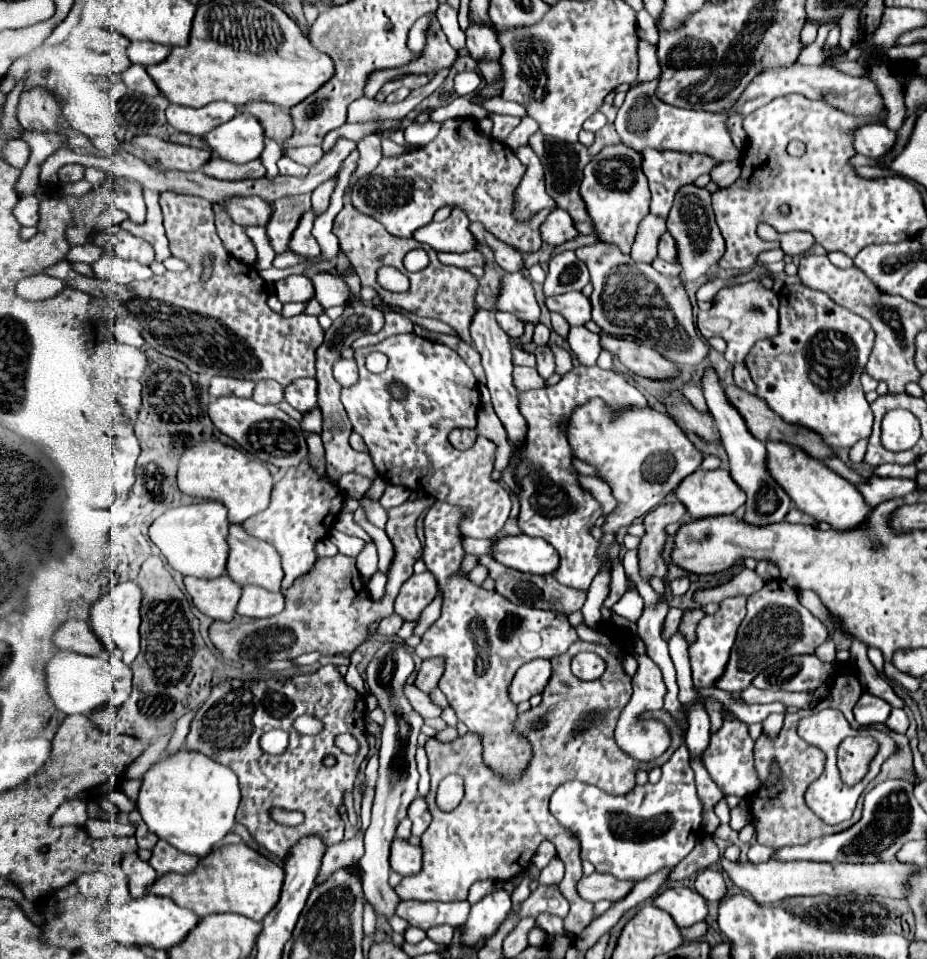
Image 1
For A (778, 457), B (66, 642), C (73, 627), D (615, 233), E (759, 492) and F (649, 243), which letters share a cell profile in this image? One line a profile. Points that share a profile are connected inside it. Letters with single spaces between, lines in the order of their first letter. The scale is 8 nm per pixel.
A
B C
D
E
F

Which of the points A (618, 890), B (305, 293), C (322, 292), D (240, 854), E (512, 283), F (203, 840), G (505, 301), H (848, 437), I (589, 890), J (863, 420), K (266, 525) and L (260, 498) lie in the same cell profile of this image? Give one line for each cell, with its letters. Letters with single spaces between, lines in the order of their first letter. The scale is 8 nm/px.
A I
B
C
D
E G
F
H J
K
L

